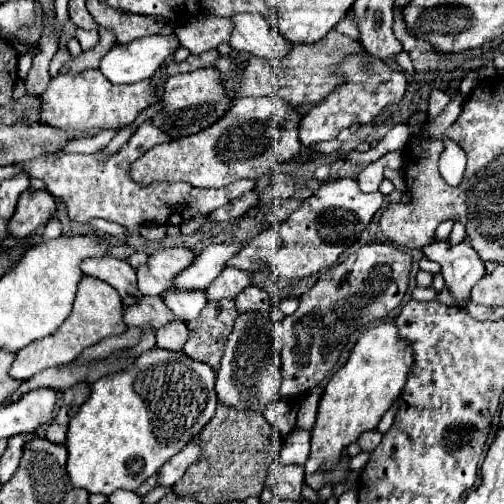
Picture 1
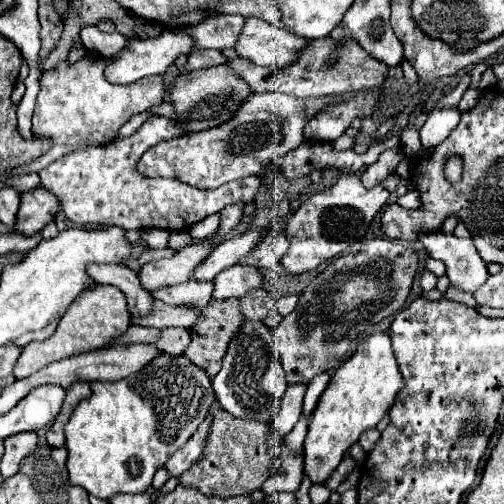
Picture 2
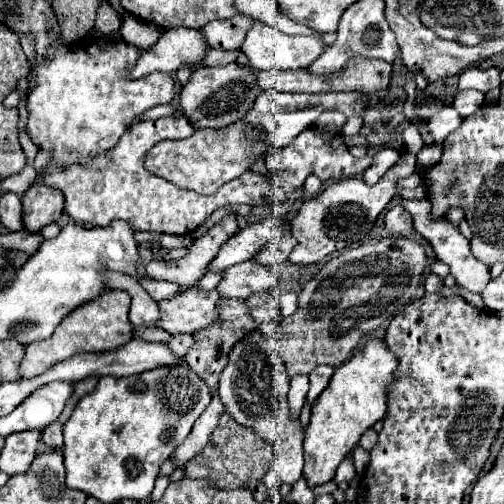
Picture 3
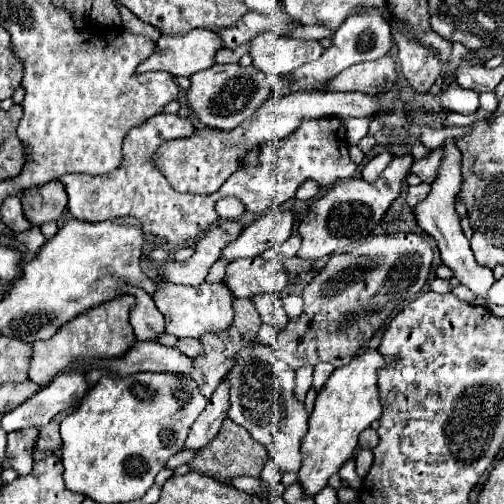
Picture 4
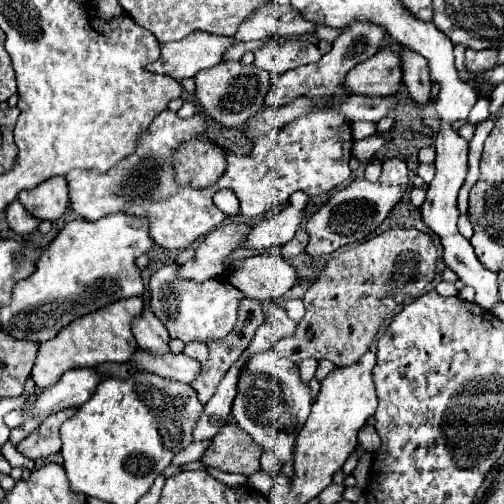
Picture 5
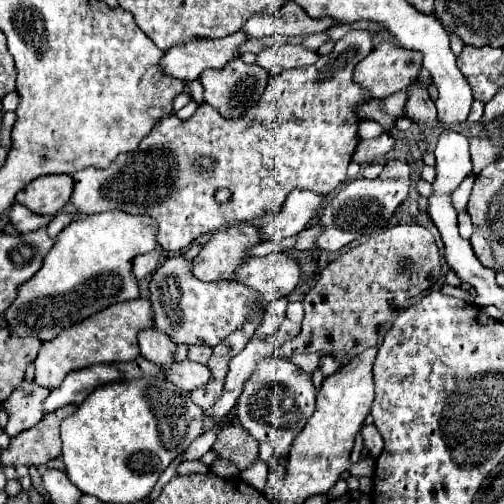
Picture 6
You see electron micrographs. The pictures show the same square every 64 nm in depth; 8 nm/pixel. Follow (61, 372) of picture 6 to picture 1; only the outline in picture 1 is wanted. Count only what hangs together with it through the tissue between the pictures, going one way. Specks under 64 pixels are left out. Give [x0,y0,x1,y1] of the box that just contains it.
[10,276,126,380]

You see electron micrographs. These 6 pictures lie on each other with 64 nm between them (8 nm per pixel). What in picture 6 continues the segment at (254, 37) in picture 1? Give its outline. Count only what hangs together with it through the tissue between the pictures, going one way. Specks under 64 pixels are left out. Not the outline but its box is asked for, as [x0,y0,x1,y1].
[256,44,320,76]

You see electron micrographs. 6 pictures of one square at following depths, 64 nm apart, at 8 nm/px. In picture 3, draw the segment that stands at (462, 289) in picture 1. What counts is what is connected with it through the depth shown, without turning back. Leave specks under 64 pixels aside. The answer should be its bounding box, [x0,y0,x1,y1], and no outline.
[402,198,490,294]

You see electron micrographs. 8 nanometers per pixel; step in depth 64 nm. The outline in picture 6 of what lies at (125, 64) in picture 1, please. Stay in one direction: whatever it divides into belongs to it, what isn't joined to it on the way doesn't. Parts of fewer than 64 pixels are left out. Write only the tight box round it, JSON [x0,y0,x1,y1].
[160,32,248,82]

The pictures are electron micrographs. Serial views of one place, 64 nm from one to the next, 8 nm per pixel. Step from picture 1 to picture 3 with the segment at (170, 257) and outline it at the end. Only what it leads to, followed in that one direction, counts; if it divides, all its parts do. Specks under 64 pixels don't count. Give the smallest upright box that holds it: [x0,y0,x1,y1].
[146,214,238,286]

